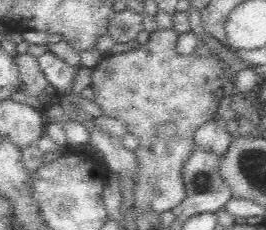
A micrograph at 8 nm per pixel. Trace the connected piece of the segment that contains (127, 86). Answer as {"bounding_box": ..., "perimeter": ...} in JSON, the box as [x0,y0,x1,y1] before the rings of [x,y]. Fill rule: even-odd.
{"bounding_box":[91,29,236,213],"perimeter":[[[158,29],[150,33],[146,44],[134,45],[128,52],[106,54],[93,69],[91,81],[94,102],[103,109],[104,118],[122,120],[125,122],[127,132],[139,139],[139,146],[134,150],[139,171],[133,179],[132,198],[134,207],[155,213],[172,211],[181,204],[186,196],[182,176],[183,164],[195,150],[195,131],[217,116],[221,98],[227,95],[236,96],[234,83],[227,77],[227,71],[223,67],[224,62],[219,57],[215,57],[217,54],[212,53],[202,41],[191,54],[179,54],[175,39],[173,30]],[[169,122],[173,124],[173,134],[163,135],[162,127]]]}

